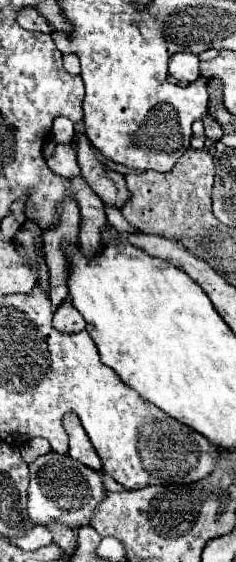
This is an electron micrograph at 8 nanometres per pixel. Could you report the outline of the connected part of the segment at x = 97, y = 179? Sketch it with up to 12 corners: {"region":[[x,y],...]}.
{"region":[[85,133],[75,149],[81,177],[105,205],[129,199],[121,173],[103,165]]}

